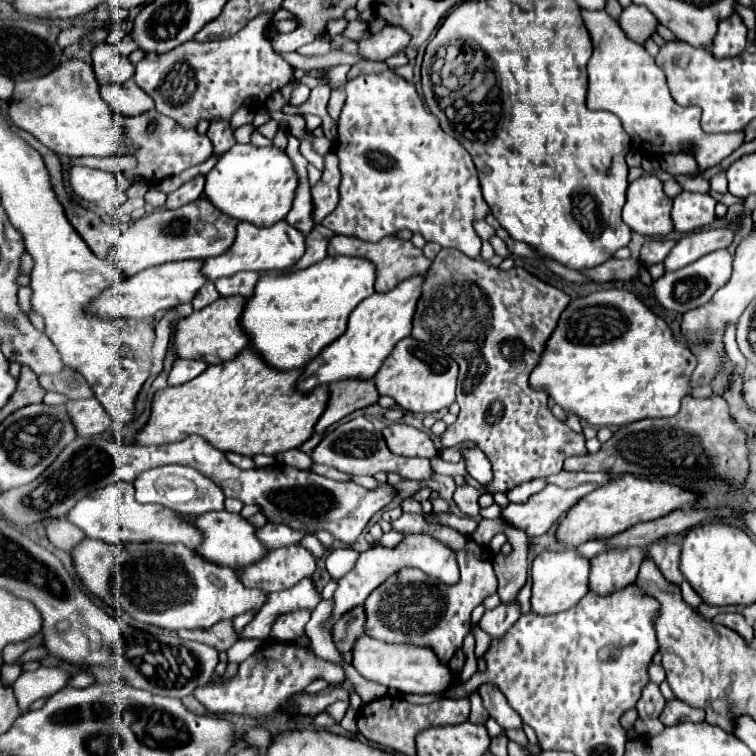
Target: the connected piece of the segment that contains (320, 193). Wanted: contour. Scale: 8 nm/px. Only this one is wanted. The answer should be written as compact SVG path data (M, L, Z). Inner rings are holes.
M330 151L326 155L326 169L322 173L322 179L312 185L310 193L312 193L312 219L314 221L322 221L338 203L338 185L340 185L340 171L338 171L338 159L334 155L334 151Z

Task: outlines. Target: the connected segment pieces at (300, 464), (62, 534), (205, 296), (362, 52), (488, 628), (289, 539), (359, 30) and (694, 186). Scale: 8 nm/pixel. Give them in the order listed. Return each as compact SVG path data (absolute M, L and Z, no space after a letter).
M290 449L290 451L282 453L282 455L278 455L276 459L282 461L282 463L286 463L286 465L292 465L296 469L304 469L304 471L310 471L310 467L314 465L312 457L306 455L306 453L302 453L300 449Z
M60 517L60 519L52 519L48 525L46 525L46 535L50 539L50 543L66 553L72 553L74 545L82 543L86 539L84 531L70 525L68 519Z
M208 281L198 293L196 293L193 298L193 308L194 309L202 309L202 307L206 307L206 305L210 305L212 301L216 301L216 299L220 299L220 293L216 291L216 287L214 287L214 283L212 281Z
M384 27L358 43L358 57L364 61L386 61L408 45L408 33L400 27Z
M512 601L512 605L504 605L500 603L498 607L486 611L480 619L480 627L494 639L502 637L520 617L520 603Z
M266 523L264 527L258 529L258 539L268 549L278 549L280 545L296 545L306 535L308 533L296 533L296 529L288 529L286 525L276 525L276 523Z
M357 20L349 21L342 36L349 38L351 41L358 41L369 30L369 22L360 22Z
M678 175L674 177L684 191L698 191L698 193L710 193L710 183L704 181L700 175L698 177L690 177L690 175Z

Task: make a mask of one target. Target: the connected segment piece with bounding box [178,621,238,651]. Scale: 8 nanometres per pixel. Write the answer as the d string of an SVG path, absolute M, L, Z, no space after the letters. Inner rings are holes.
M220 621L216 625L212 625L210 629L180 629L178 635L182 639L190 639L190 641L200 641L204 645L212 645L216 651L228 651L236 641L236 633L232 629L232 621Z

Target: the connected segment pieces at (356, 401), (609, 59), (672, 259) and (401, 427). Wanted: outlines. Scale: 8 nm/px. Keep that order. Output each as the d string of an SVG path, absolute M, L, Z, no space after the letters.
M338 381L330 383L328 389L330 389L328 405L314 427L318 435L322 435L330 425L350 415L352 411L368 407L378 401L378 391L372 381Z
M582 9L582 15L594 45L592 59L588 61L588 109L614 113L622 121L626 133L636 135L638 141L650 143L660 155L692 149L700 171L718 165L744 143L744 133L704 133L700 127L700 107L680 107L672 99L666 77L656 67L654 57L648 55L642 45L632 41L606 11Z
M726 227L726 229L704 229L696 231L690 235L684 235L674 249L668 253L664 259L664 271L676 271L682 269L684 265L690 265L692 261L698 261L700 257L724 249L732 241L732 233L736 227Z
M390 423L382 429L384 439L388 443L388 449L402 457L436 457L438 451L432 443L432 439L410 425L404 423Z

